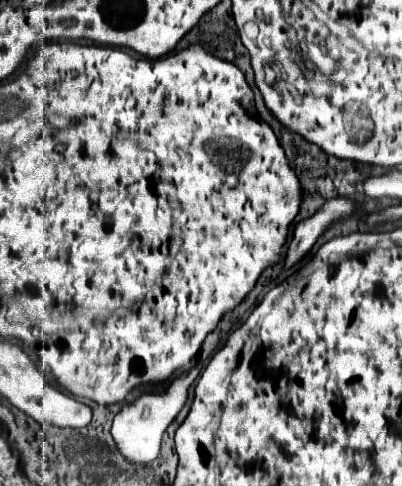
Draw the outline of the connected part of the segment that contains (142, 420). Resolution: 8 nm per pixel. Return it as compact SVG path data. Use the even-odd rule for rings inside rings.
M195 363L183 375L175 377L163 393L143 393L129 405L121 407L121 411L115 415L113 427L111 427L111 435L115 439L117 451L123 453L131 463L143 463L143 465L151 463L159 455L161 437L163 437L165 429L173 423L177 413L183 409L187 395L189 395L189 387L197 379L201 369L203 369L203 365Z

